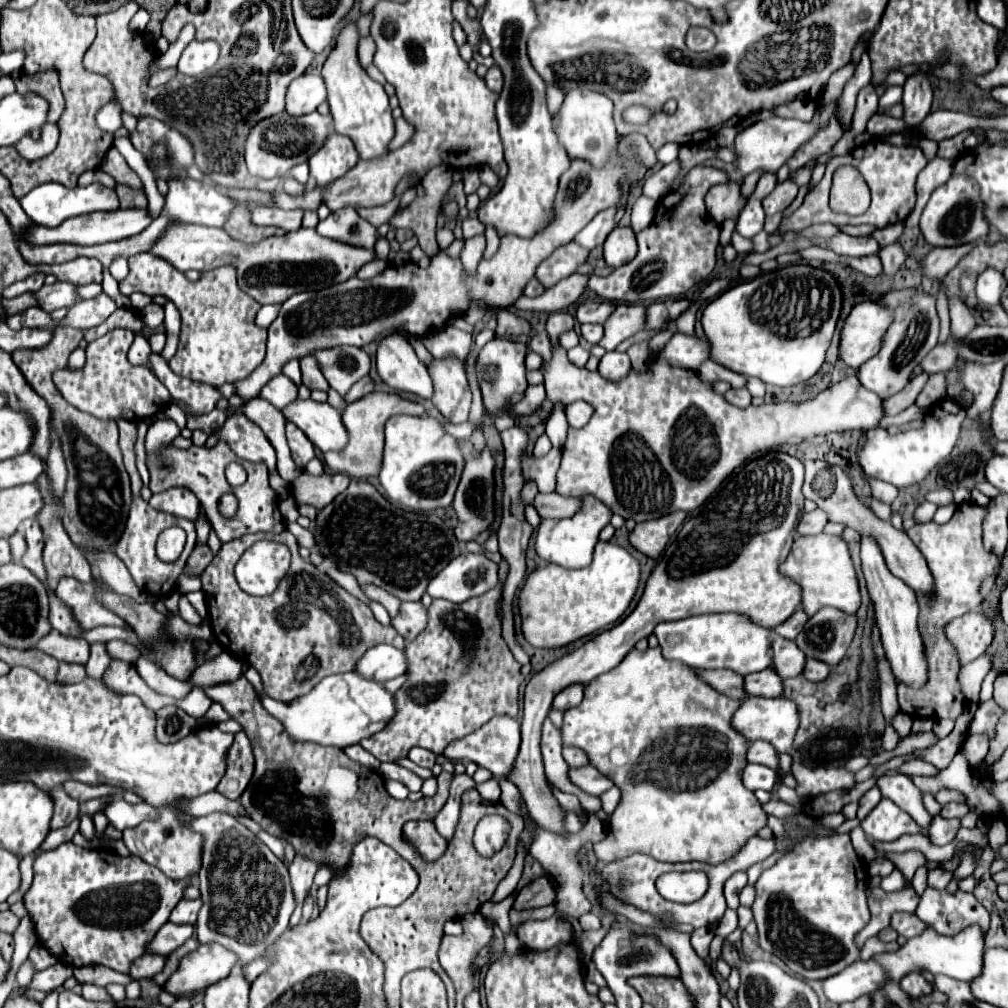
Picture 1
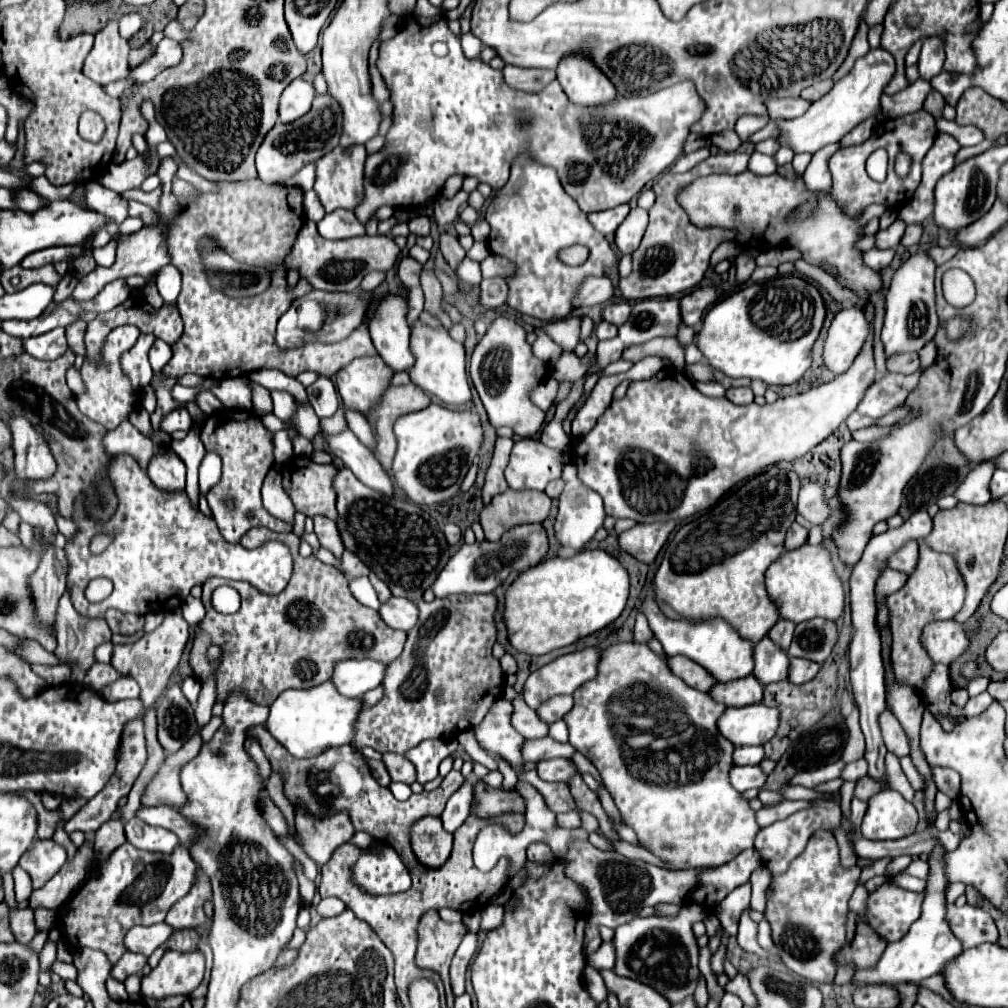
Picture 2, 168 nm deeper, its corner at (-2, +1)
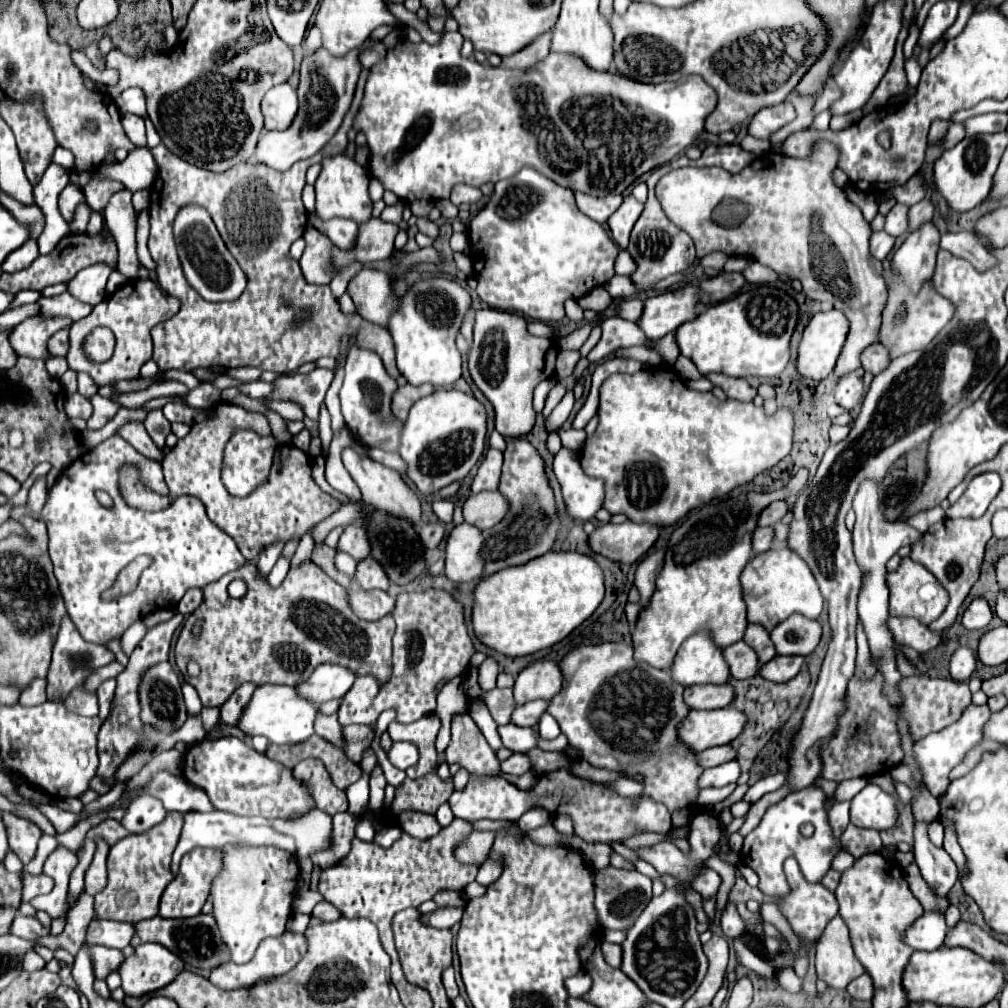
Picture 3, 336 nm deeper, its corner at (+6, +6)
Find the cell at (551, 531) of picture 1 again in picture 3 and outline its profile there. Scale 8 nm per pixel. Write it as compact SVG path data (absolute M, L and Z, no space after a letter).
M565 447L555 455L553 471L561 483L569 515L575 521L593 519L603 507L603 479L589 477L581 467L579 455Z

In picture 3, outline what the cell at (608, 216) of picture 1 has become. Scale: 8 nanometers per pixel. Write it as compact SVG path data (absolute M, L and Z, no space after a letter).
M575 191L575 201L577 207L597 223L605 225L607 219L615 213L615 209L621 205L623 197L621 195L607 195L607 197L593 197L581 191Z

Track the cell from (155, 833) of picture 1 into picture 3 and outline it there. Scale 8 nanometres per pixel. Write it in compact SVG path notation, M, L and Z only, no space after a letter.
M141 795L131 803L127 817L123 819L123 827L129 829L131 833L143 833L151 825L157 825L159 821L163 821L165 813L167 811L165 811L163 803L159 803L155 797Z

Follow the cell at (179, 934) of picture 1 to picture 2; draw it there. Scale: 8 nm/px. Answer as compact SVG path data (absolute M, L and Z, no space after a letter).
M165 922L155 924L155 926L133 926L127 932L125 946L129 952L139 952L139 954L151 956L161 944L167 942L167 938L171 938L173 932L175 932L175 928Z

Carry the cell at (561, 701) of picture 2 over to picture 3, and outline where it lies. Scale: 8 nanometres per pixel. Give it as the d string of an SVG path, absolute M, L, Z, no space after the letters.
M529 701L525 705L519 705L513 715L511 715L511 723L519 725L519 727L531 727L539 721L541 713L547 711L547 701Z

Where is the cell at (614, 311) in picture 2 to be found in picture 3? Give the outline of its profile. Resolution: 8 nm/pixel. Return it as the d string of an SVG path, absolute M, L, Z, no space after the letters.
M631 297L631 299L623 299L621 305L617 307L617 315L627 319L627 321L639 321L639 317L643 315L643 299L641 297Z

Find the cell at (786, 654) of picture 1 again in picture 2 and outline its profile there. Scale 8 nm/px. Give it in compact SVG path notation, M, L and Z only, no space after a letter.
M769 636L755 644L755 678L765 684L781 682L789 676L789 656Z

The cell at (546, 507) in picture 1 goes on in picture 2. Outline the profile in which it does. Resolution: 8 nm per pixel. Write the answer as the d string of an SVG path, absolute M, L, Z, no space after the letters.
M507 490L493 498L481 512L481 526L487 540L499 542L503 532L515 524L543 522L551 512L551 498L535 490Z

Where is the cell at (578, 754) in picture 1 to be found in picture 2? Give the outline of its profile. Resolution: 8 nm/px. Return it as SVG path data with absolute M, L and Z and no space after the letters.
M543 738L543 742L527 742L523 744L523 756L527 762L541 762L551 758L573 758L575 748L565 742L557 742L553 738Z

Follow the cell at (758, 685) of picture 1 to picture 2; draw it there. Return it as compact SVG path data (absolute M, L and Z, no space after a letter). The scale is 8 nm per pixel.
M751 674L747 678L715 684L709 694L727 706L747 706L763 700L763 688L765 686Z

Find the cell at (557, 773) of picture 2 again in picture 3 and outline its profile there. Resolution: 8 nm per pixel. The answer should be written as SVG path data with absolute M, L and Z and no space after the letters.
M513 753L509 759L501 761L501 771L503 773L509 773L509 775L521 775L525 771L531 769L531 763L525 755L519 755L519 753Z

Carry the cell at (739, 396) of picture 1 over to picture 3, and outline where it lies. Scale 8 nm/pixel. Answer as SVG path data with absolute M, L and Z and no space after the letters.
M711 373L707 375L707 379L721 387L729 399L737 399L737 401L753 401L755 395L757 395L757 389L751 387L745 379L735 379L735 377L727 377L727 375L721 375L721 373Z

